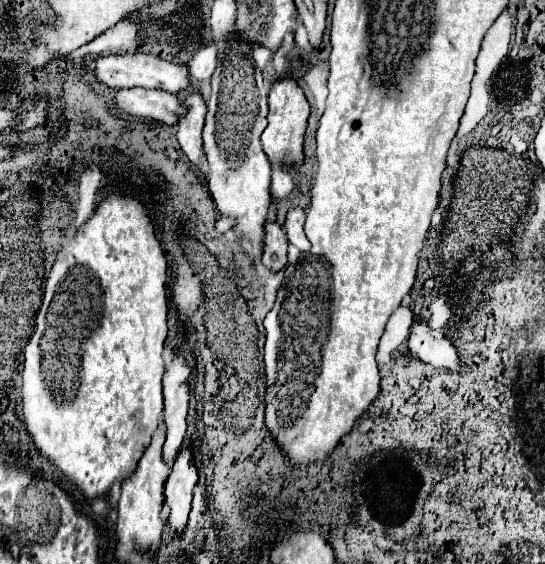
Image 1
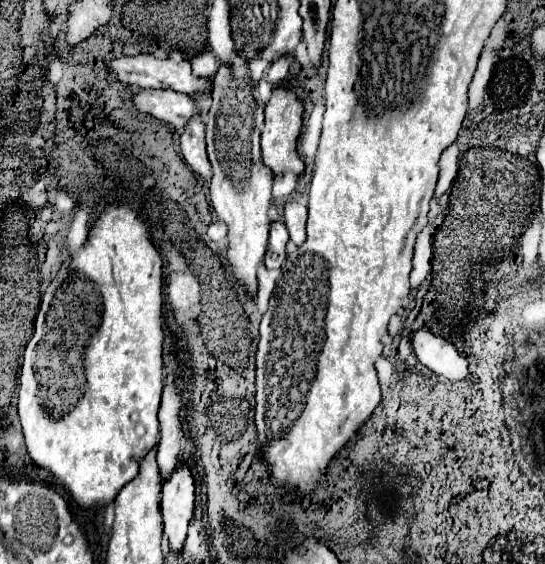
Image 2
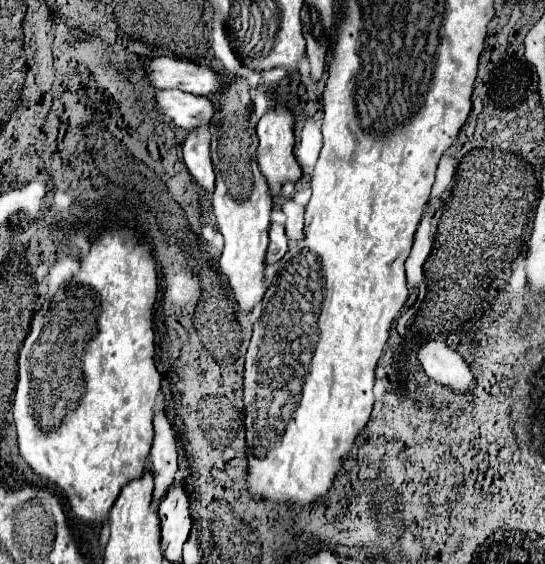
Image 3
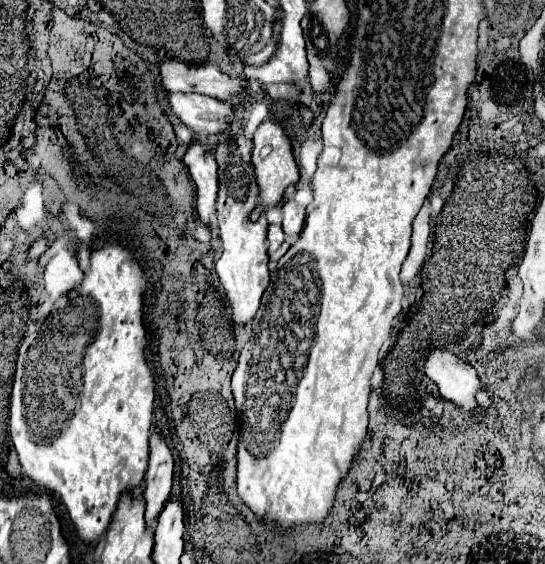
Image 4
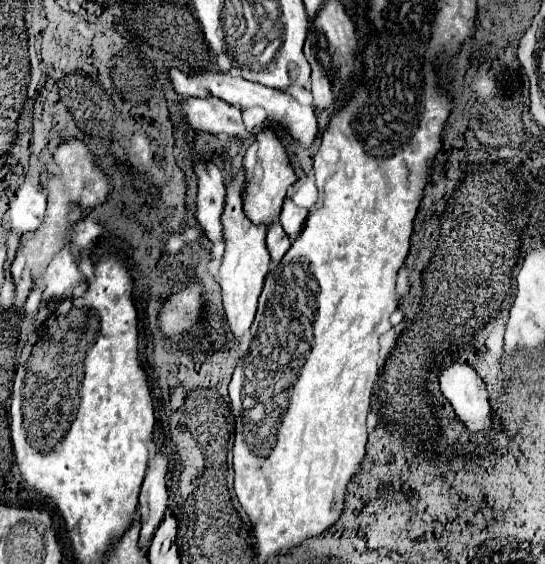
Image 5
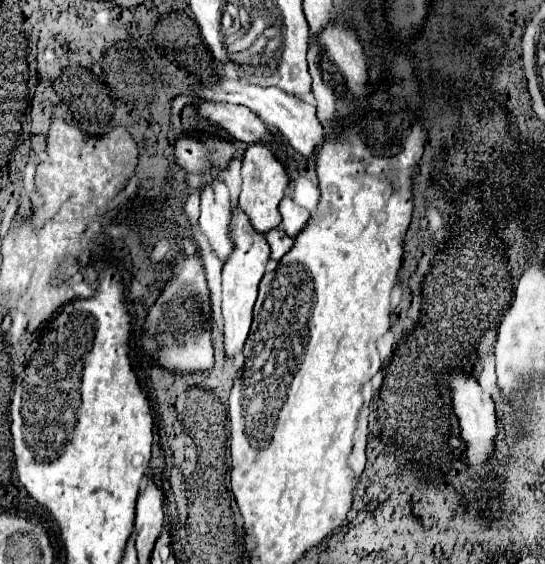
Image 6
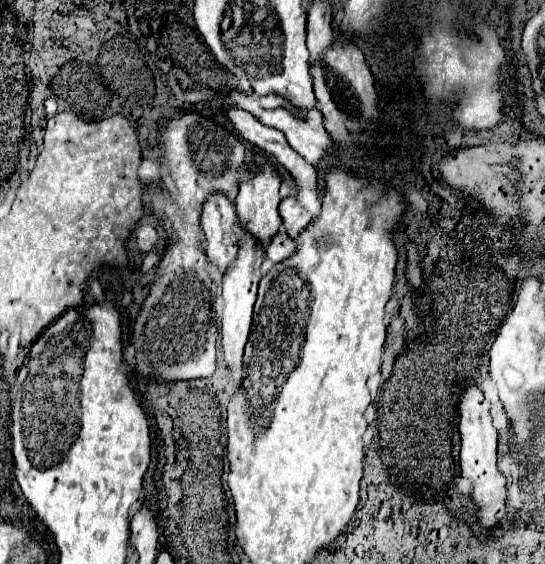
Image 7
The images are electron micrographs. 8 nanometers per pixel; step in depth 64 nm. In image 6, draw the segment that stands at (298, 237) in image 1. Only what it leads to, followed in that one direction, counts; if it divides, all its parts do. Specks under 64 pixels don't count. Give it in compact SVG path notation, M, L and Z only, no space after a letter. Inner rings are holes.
M284 198L280 202L280 214L282 214L282 230L294 238L310 220L310 212L302 206L298 206L292 198Z

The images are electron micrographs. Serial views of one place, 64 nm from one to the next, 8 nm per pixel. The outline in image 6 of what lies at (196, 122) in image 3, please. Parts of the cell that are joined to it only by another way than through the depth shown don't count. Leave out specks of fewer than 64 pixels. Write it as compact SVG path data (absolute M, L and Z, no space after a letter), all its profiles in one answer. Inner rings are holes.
M200 102L198 116L204 116L210 122L222 126L230 136L234 136L240 142L268 144L276 152L288 150L288 144L278 134L268 130L268 126L244 106L232 106L232 104L220 104L220 102Z

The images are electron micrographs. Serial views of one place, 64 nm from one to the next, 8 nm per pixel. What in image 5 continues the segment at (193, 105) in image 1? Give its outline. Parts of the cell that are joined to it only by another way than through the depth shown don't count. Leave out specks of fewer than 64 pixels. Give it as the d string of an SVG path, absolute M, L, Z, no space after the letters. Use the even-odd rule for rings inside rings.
M214 162L194 164L198 176L198 212L196 220L212 244L224 242L222 212L226 200L226 186L220 168Z

